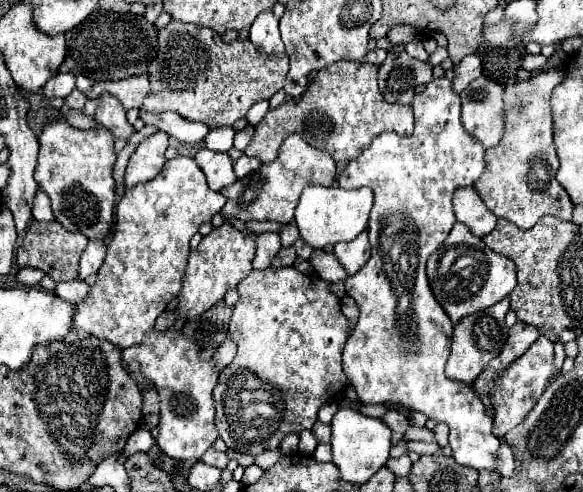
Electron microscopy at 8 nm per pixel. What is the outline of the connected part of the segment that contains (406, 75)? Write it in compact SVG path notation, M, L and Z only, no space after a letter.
M390 51L388 57L386 57L386 61L378 69L380 93L382 93L382 97L388 103L410 105L416 89L422 87L422 85L426 85L428 81L432 81L432 67L428 63L424 63L424 61L418 61L418 59L410 57L406 51Z

